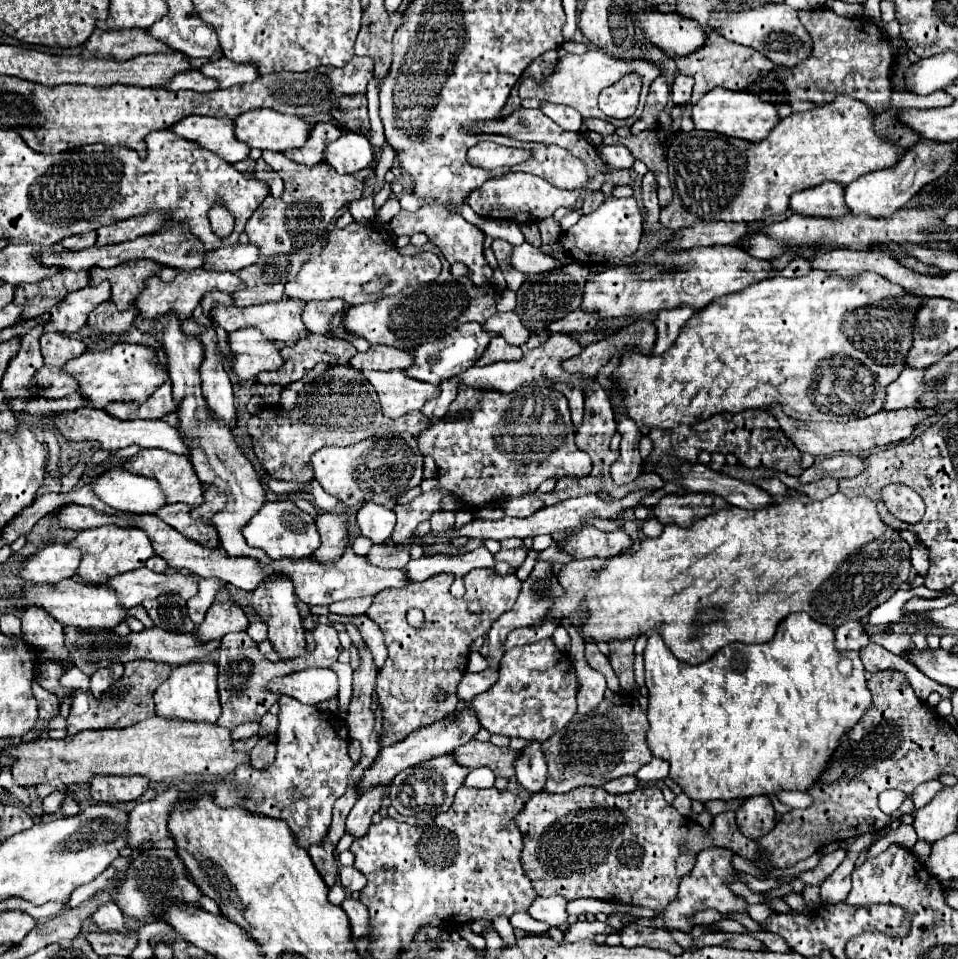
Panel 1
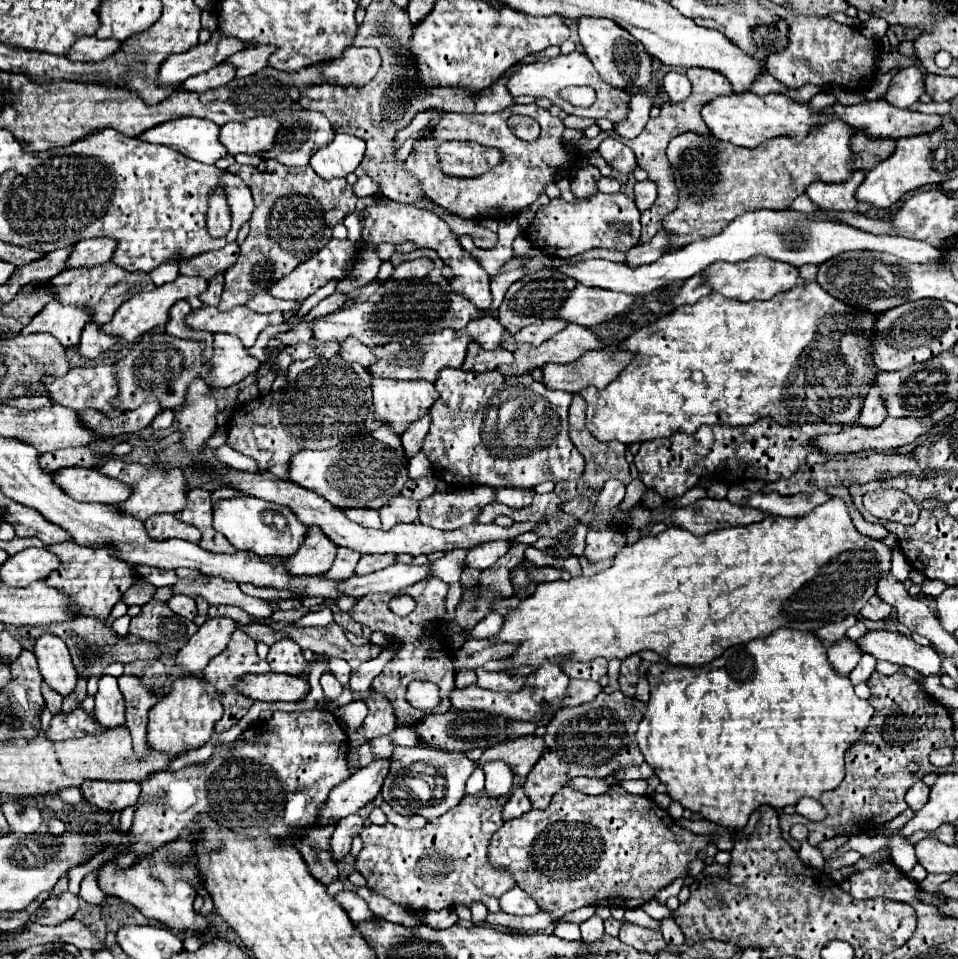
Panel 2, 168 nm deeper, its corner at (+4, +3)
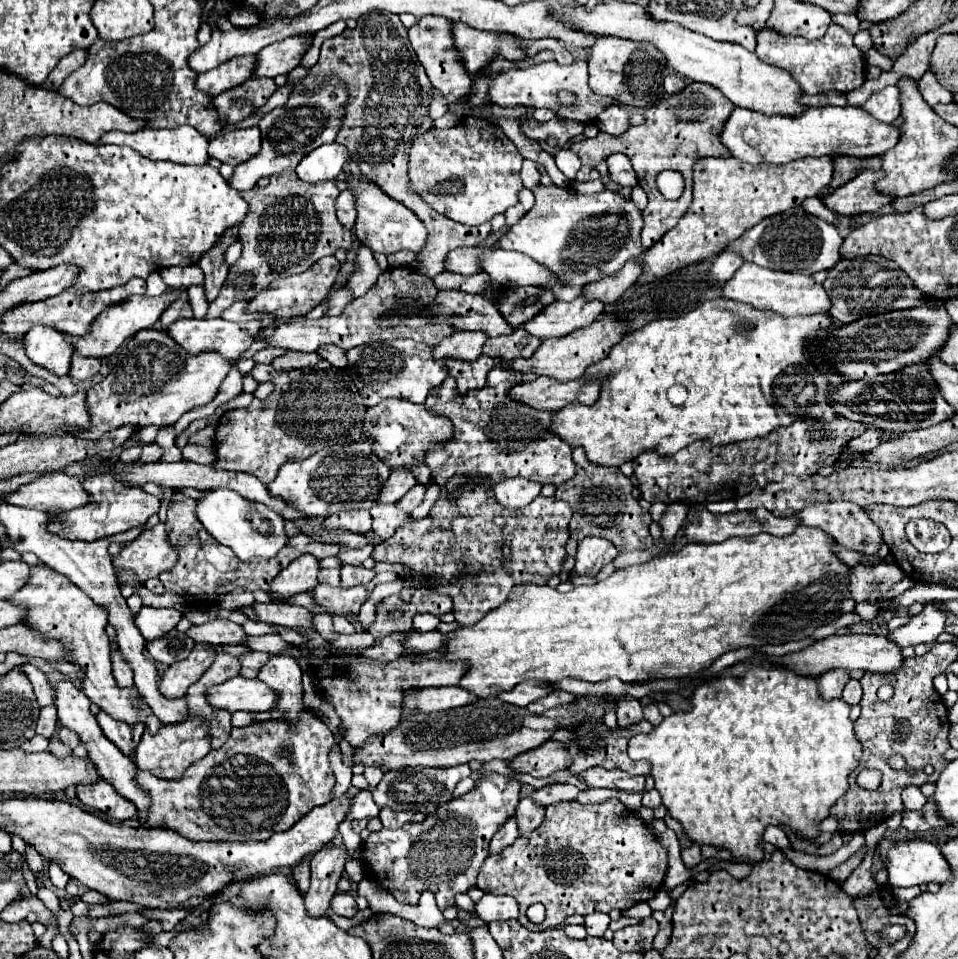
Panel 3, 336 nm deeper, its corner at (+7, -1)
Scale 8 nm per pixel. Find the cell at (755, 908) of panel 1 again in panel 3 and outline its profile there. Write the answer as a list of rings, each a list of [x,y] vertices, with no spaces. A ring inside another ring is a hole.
[[[642,901],[636,903],[633,907],[626,911],[622,911],[622,916],[626,918],[645,919],[652,915],[652,909],[648,902]]]

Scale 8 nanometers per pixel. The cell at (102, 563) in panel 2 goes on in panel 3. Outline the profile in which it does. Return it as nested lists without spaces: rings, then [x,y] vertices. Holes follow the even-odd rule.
[[[30,567],[30,579],[26,587],[14,593],[8,601],[26,607],[26,619],[22,621],[26,627],[34,627],[40,635],[46,635],[46,639],[58,639],[70,651],[70,655],[74,655],[74,659],[68,661],[78,665],[84,673],[82,691],[92,703],[96,703],[104,713],[112,715],[116,721],[128,723],[130,727],[142,723],[144,729],[152,735],[158,733],[162,723],[150,711],[150,707],[142,703],[142,695],[138,695],[138,689],[120,689],[116,685],[110,667],[110,639],[104,631],[108,623],[108,613],[96,603],[92,603],[92,599],[82,589],[72,585],[64,575],[52,571],[50,567]]]

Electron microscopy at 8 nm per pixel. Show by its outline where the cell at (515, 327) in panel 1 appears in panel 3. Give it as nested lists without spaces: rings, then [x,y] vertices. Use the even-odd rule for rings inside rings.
[[[456,331],[454,335],[442,339],[442,343],[434,347],[434,359],[474,361],[482,355],[486,339],[488,337],[480,331]]]

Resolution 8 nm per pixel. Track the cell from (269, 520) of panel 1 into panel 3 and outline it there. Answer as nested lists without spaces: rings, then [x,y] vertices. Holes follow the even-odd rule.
[[[216,487],[204,491],[204,495],[196,501],[196,517],[206,527],[206,531],[220,543],[230,547],[240,561],[250,561],[254,557],[270,559],[286,545],[284,519],[270,507],[242,499],[236,491],[226,487]]]

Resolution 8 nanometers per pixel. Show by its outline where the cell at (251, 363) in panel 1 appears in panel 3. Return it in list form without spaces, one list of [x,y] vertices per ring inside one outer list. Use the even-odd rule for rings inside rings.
[[[146,329],[128,339],[118,351],[118,363],[110,375],[86,393],[86,409],[90,411],[90,427],[86,431],[64,429],[70,435],[82,439],[100,439],[106,431],[132,425],[134,429],[156,425],[174,425],[186,411],[210,403],[232,363],[222,359],[218,353],[200,353],[198,357],[188,355],[168,333],[160,329]]]

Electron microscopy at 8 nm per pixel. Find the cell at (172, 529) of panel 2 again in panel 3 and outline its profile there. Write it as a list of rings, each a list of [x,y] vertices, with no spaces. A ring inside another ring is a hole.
[[[158,523],[146,529],[132,543],[122,545],[118,555],[112,555],[114,571],[134,573],[138,583],[146,583],[152,577],[158,577],[164,571],[170,571],[178,561],[178,551],[168,543],[164,523]]]

